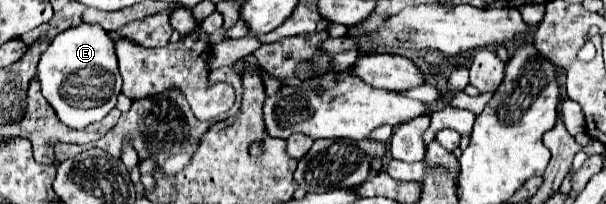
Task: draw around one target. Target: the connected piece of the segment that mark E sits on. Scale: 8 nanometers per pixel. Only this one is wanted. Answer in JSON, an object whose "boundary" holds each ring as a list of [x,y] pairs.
{"boundary":[[[82,23],[78,27],[72,27],[56,35],[56,39],[48,45],[48,49],[40,57],[40,63],[36,67],[36,79],[40,81],[40,91],[44,99],[54,107],[60,121],[76,129],[84,129],[86,125],[94,121],[102,121],[116,107],[116,99],[122,91],[122,79],[118,73],[114,41],[108,37],[108,33],[100,25],[88,25],[88,23]]]}

